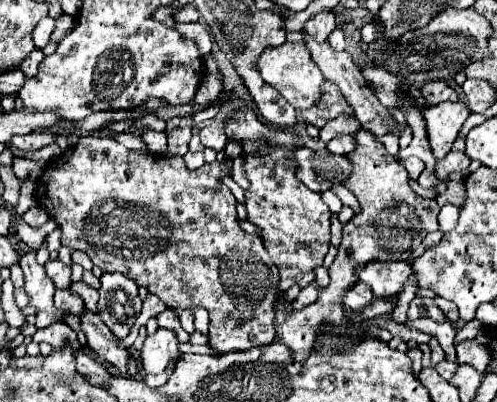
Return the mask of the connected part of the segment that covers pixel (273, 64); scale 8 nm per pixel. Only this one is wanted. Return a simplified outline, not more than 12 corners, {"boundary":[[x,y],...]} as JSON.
{"boundary":[[303,43],[267,47],[265,83],[295,109],[321,97],[325,77]]}

